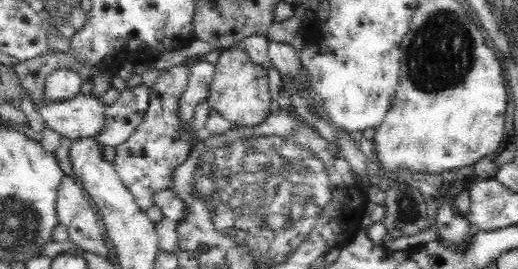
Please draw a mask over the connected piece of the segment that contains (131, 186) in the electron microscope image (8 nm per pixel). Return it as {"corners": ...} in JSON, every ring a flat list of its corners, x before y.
{"corners":[[201,56,191,62,184,61,180,65,161,71,156,83,149,88,148,107,143,121,124,143,115,147,116,156,111,164,142,211,148,211,156,205,155,193,172,187,176,169,184,165,193,145,198,143,198,140,192,140,192,118,182,118,179,101,182,100,188,85,189,67,203,58,204,56]]}

